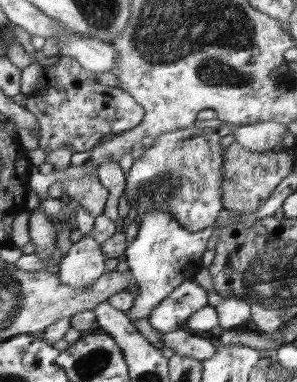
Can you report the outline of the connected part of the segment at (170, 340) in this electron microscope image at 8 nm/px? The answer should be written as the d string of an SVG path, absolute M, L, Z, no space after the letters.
M183 329L171 333L160 333L160 340L164 347L173 349L175 354L192 357L202 362L210 358L216 352L217 347L212 344L209 337L203 338Z

